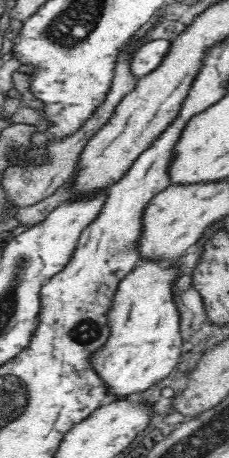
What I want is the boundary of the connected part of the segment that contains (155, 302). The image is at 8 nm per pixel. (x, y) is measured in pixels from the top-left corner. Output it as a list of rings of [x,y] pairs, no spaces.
[[[143,261],[119,282],[106,313],[109,339],[89,357],[89,366],[98,375],[111,401],[127,400],[133,394],[139,395],[151,390],[153,385],[161,384],[163,379],[169,377],[175,365],[178,365],[183,349],[180,335],[183,326],[178,323],[178,309],[171,294],[171,282],[175,276],[176,271],[171,264]]]

